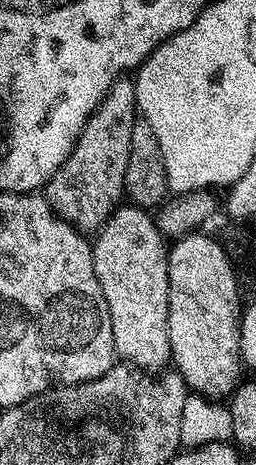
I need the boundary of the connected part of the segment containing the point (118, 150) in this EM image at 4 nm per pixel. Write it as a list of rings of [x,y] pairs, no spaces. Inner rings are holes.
[[[131,79],[117,80],[89,115],[65,163],[47,180],[45,196],[49,207],[53,207],[56,215],[65,219],[65,223],[72,225],[78,233],[98,233],[124,200],[125,167],[129,167],[129,147],[133,143],[135,120],[135,82]]]

